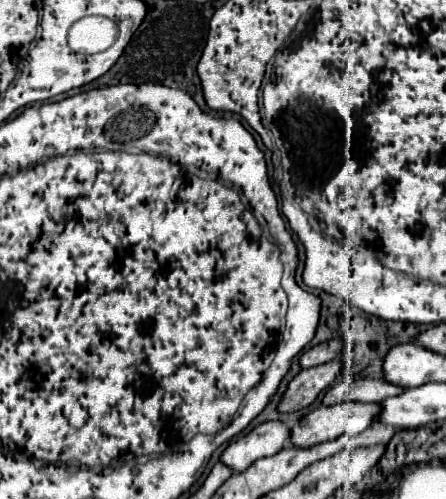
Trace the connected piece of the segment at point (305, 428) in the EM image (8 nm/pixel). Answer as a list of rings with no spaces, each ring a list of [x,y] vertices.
[[[342,403],[342,405],[334,405],[334,407],[318,407],[314,411],[310,411],[308,415],[304,415],[292,429],[290,429],[290,443],[294,447],[312,447],[324,441],[332,441],[336,439],[340,433],[344,431],[352,431],[352,433],[360,433],[364,431],[368,425],[372,425],[374,417],[380,413],[380,407],[376,403]]]

